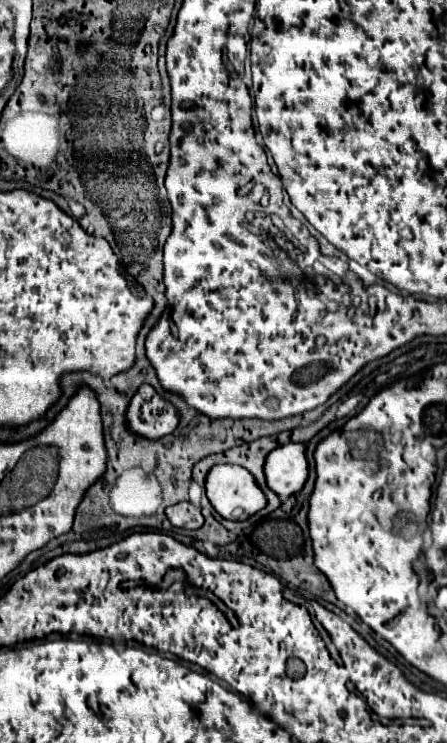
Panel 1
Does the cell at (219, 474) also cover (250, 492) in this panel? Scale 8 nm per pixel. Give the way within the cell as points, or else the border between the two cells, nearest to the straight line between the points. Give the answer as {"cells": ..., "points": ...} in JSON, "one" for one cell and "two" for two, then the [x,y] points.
{"cells":"one","points":[[236,480]]}

